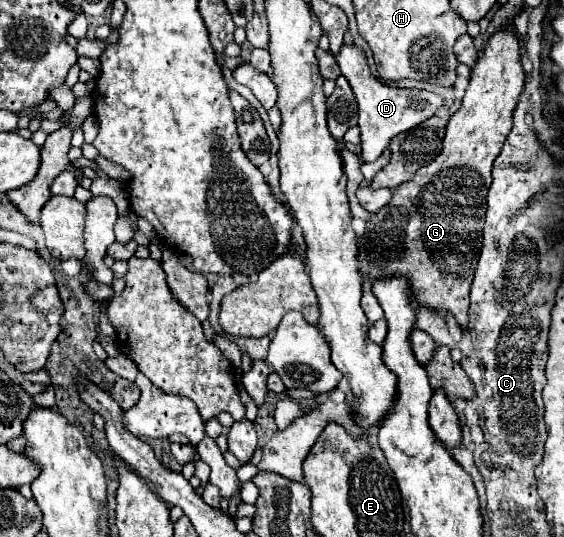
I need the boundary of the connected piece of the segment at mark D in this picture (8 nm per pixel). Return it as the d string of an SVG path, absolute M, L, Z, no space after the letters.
M342 44L340 52L336 54L336 62L338 62L342 74L346 76L346 80L350 82L352 92L358 102L358 114L360 114L358 126L362 132L360 148L362 148L362 160L366 160L366 162L374 162L396 134L422 124L422 120L428 120L444 106L444 98L434 92L392 88L392 86L376 80L368 68L364 52L354 44L352 46Z

